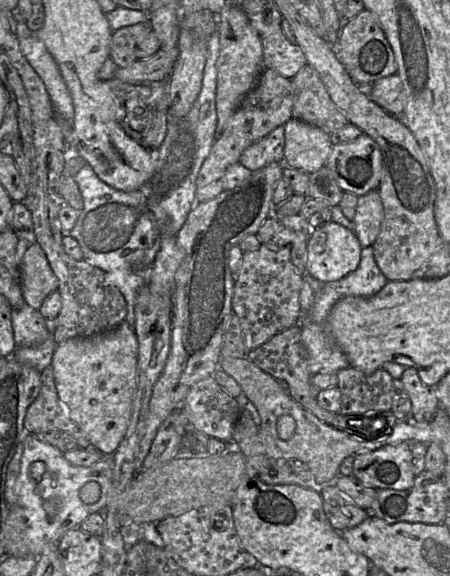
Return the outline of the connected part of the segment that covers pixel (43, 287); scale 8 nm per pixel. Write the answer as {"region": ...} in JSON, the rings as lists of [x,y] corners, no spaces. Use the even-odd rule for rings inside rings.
{"region":[[[37,242],[25,252],[20,263],[20,274],[23,299],[35,309],[40,308],[49,294],[57,291],[58,279]]]}

